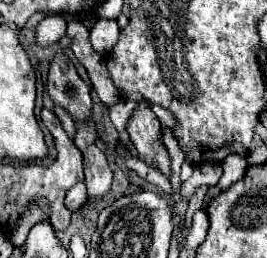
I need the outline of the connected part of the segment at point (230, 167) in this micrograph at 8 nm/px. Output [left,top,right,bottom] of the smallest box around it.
[217,154,247,190]

